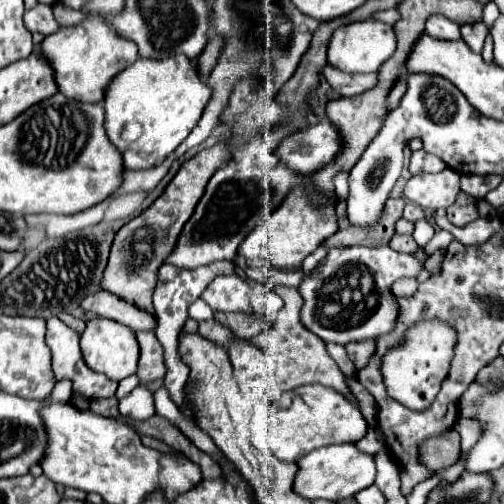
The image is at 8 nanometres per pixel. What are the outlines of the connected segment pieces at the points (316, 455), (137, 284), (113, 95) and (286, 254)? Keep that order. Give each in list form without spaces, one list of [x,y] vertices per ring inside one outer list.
[[[334,444],[318,448],[306,458],[298,460],[298,474],[294,480],[294,490],[302,494],[308,500],[314,498],[326,498],[326,500],[340,500],[340,498],[352,498],[360,490],[374,484],[376,478],[376,466],[374,458],[370,454],[364,454],[356,448],[356,444]]]
[[[226,142],[200,150],[194,158],[182,164],[174,180],[166,186],[162,196],[152,206],[148,206],[142,214],[138,214],[134,220],[130,220],[116,232],[114,242],[110,246],[108,264],[102,276],[102,290],[108,290],[118,298],[138,306],[140,310],[156,316],[156,310],[152,306],[152,292],[158,280],[158,268],[164,264],[168,254],[176,248],[178,236],[184,224],[194,214],[194,208],[204,194],[208,178],[226,162],[228,152],[230,146]]]
[[[184,54],[164,60],[138,58],[132,66],[112,78],[106,90],[106,132],[124,156],[126,170],[156,166],[174,152],[198,124],[212,88],[202,82],[196,66]]]
[[[290,194],[290,198],[286,198],[286,202],[282,202],[282,206],[274,214],[270,214],[270,218],[258,222],[252,234],[246,236],[240,246],[240,254],[244,258],[264,258],[278,268],[300,268],[302,260],[336,230],[338,222],[334,206],[330,206],[330,210],[310,210],[310,202],[306,202],[302,194]]]

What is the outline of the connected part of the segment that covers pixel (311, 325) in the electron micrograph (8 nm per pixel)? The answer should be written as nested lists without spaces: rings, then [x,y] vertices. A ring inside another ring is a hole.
[[[346,246],[346,248],[332,248],[324,262],[298,286],[304,306],[302,306],[302,322],[308,330],[318,334],[324,342],[334,344],[346,344],[346,342],[358,342],[366,338],[376,338],[380,334],[386,334],[390,326],[394,326],[394,318],[398,316],[398,302],[390,290],[392,282],[402,276],[418,276],[422,264],[412,254],[402,254],[392,250],[390,246]]]

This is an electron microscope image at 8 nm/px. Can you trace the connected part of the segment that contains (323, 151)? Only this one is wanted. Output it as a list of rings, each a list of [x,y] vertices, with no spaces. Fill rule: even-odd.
[[[326,118],[316,126],[310,126],[294,138],[288,138],[282,148],[278,148],[278,158],[290,162],[294,170],[320,170],[322,166],[334,162],[342,152],[342,136],[338,128]]]

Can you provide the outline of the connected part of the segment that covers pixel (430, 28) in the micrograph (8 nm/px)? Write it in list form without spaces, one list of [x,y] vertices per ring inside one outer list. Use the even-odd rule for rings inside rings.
[[[434,16],[426,22],[426,34],[436,40],[458,40],[460,28],[454,22],[450,22],[448,18]]]

